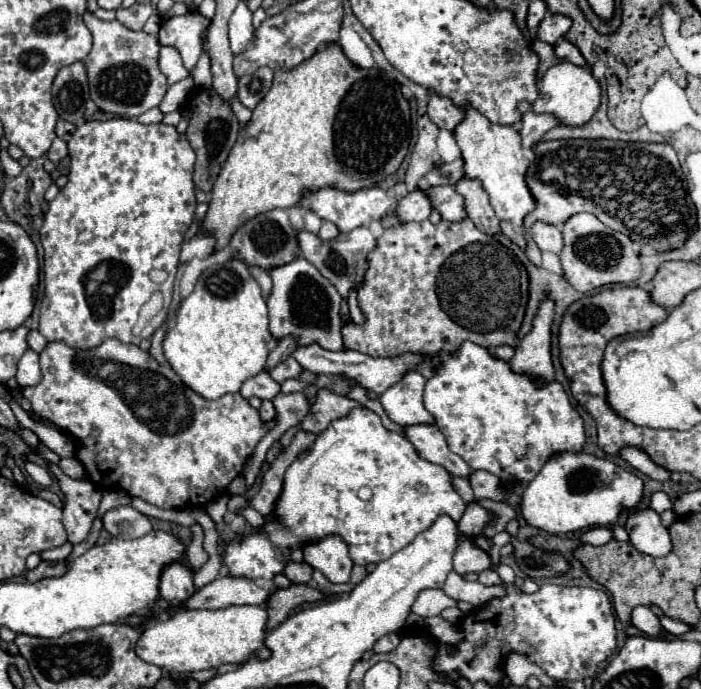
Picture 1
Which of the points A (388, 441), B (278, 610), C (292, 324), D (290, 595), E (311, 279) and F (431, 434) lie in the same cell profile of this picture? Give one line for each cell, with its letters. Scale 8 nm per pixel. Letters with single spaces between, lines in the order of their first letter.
A
B D
C E
F

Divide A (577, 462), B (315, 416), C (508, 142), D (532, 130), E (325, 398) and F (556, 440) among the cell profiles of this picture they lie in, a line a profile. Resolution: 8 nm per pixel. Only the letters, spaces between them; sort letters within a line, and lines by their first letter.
A
B E
C
D
F

